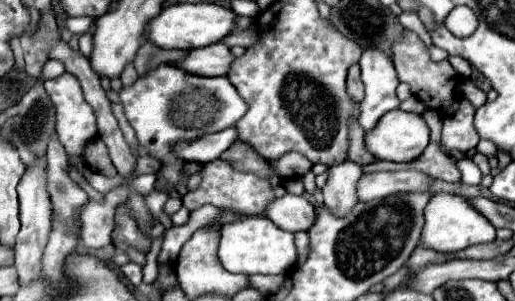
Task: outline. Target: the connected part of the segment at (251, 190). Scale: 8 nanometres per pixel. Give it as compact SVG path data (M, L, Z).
M213 160L209 164L205 164L201 168L199 176L201 176L199 186L183 196L183 204L189 210L195 210L195 208L199 208L203 204L213 204L217 208L229 208L229 210L235 210L235 212L245 214L245 216L257 216L257 214L263 214L265 204L269 204L275 199L275 194L273 190L270 190L268 180L259 178L250 172L233 170L223 160Z

